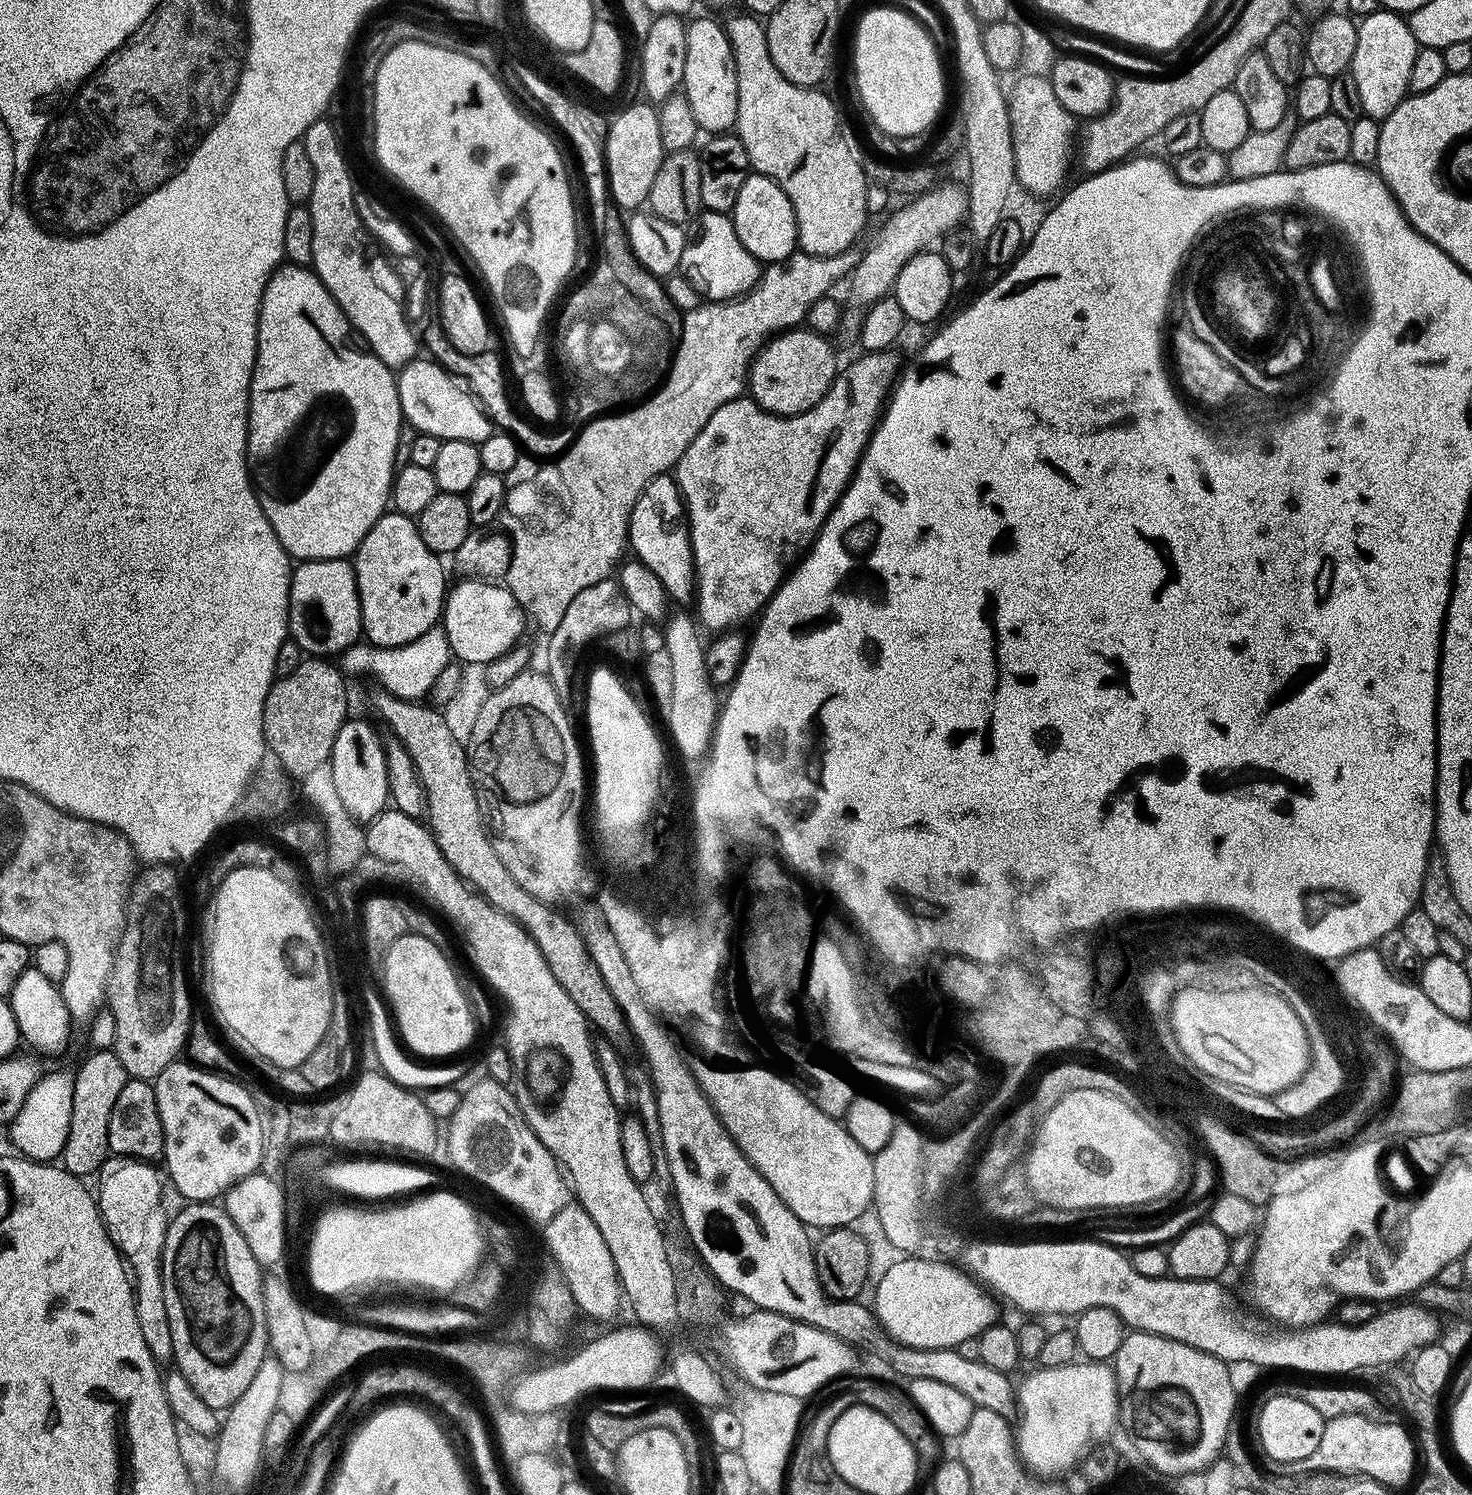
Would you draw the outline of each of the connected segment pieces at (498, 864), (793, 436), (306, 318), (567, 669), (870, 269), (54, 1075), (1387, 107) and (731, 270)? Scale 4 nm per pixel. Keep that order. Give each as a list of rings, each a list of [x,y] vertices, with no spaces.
[[[377,687],[372,696],[372,708],[384,719],[384,728],[393,732],[406,746],[410,758],[416,767],[416,773],[424,784],[424,793],[428,795],[426,813],[430,831],[436,838],[436,845],[450,862],[452,869],[461,876],[475,891],[479,892],[488,903],[521,924],[534,938],[538,950],[546,958],[554,978],[562,982],[562,990],[574,998],[578,1010],[587,1018],[589,1025],[599,1035],[615,1046],[629,1043],[628,1023],[614,998],[610,986],[602,978],[598,966],[590,958],[580,936],[579,927],[563,916],[551,904],[543,904],[534,894],[522,890],[514,880],[514,874],[506,868],[502,858],[496,853],[495,843],[480,813],[478,798],[474,790],[472,775],[468,773],[468,754],[465,745],[454,738],[443,711],[439,707],[396,697],[385,688]]]
[[[896,350],[864,352],[853,364],[848,364],[845,368],[843,365],[837,371],[830,390],[826,390],[823,398],[810,410],[806,410],[802,414],[775,416],[774,413],[761,408],[751,398],[731,400],[722,406],[718,406],[718,410],[714,410],[714,414],[710,414],[710,422],[706,422],[706,426],[702,426],[698,438],[694,438],[694,442],[690,442],[686,454],[682,454],[682,458],[676,463],[674,479],[680,489],[681,496],[683,496],[689,538],[692,541],[693,566],[695,568],[694,605],[696,604],[696,610],[694,609],[694,612],[699,623],[701,625],[704,623],[712,631],[712,634],[723,634],[740,626],[736,624],[742,623],[743,620],[750,619],[749,621],[751,621],[763,609],[764,605],[772,599],[777,588],[784,583],[785,576],[788,575],[793,565],[801,559],[805,549],[815,540],[820,532],[820,527],[826,522],[832,508],[840,500],[840,496],[844,493],[844,489],[848,487],[848,483],[851,482],[852,475],[856,472],[856,466],[860,463],[860,457],[864,454],[864,448],[868,444],[868,439],[872,437],[872,431],[876,429],[876,425],[885,411],[890,393],[901,372],[902,363],[900,364],[900,356],[896,353]]]
[[[281,263],[280,267],[273,272],[272,277],[268,279],[268,285],[264,288],[264,293],[258,305],[260,317],[258,318],[258,338],[256,339],[256,365],[252,371],[252,381],[250,382],[250,390],[248,391],[248,466],[252,477],[252,487],[256,490],[256,497],[262,506],[262,510],[266,514],[266,518],[270,522],[270,526],[274,526],[274,534],[278,534],[278,542],[282,542],[282,546],[288,552],[289,557],[295,558],[297,561],[306,560],[338,560],[348,558],[359,548],[362,538],[366,538],[366,534],[374,526],[374,522],[378,522],[378,518],[384,515],[390,504],[392,494],[392,477],[398,467],[396,461],[396,451],[401,451],[402,440],[400,444],[400,424],[402,425],[402,413],[400,410],[400,395],[398,394],[398,386],[396,385],[398,376],[393,369],[383,364],[378,357],[372,352],[363,350],[359,352],[356,348],[348,345],[348,332],[350,333],[350,325],[346,316],[342,314],[342,310],[338,306],[338,302],[334,302],[334,298],[326,290],[326,286],[322,286],[322,282],[317,278],[311,267],[301,266],[298,264]]]
[[[609,578],[602,582],[594,582],[594,586],[586,586],[586,590],[576,595],[574,602],[566,606],[566,614],[562,614],[562,622],[558,630],[547,637],[548,640],[548,681],[561,698],[568,698],[572,692],[572,671],[576,668],[576,659],[584,652],[587,644],[604,638],[608,633],[622,630],[633,623],[634,611],[620,588],[619,579]]]
[[[941,183],[930,192],[909,199],[905,208],[900,208],[892,218],[885,222],[884,230],[876,242],[860,257],[850,273],[852,280],[852,300],[861,306],[867,306],[889,295],[896,287],[896,279],[902,266],[929,246],[952,231],[965,219],[968,211],[968,198],[963,187]]]
[[[70,1069],[50,1073],[47,1071],[31,1088],[26,1102],[8,1126],[14,1146],[25,1159],[51,1163],[63,1155],[66,1138],[69,1137],[74,1086],[75,1073]]]
[[[1381,10],[1359,21],[1358,50],[1354,50],[1350,71],[1361,95],[1361,106],[1367,115],[1386,117],[1404,99],[1417,51],[1414,34],[1401,13]]]
[[[705,211],[699,217],[699,222],[700,229],[697,230],[696,237],[693,240],[691,237],[684,245],[679,271],[687,276],[691,284],[700,291],[700,295],[705,301],[734,300],[738,296],[743,296],[760,281],[761,261],[756,260],[754,254],[750,254],[750,250],[746,250],[746,246],[742,246],[742,238],[738,238],[738,234],[734,230],[731,215]]]

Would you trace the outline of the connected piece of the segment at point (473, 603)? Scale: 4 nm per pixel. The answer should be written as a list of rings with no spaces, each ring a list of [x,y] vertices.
[[[466,578],[470,580],[460,580],[456,584],[456,589],[447,593],[444,601],[444,610],[442,613],[442,629],[448,636],[451,655],[460,662],[489,662],[506,655],[516,644],[521,643],[526,625],[526,613],[521,608],[514,594],[506,586],[499,583],[491,584],[484,578]]]

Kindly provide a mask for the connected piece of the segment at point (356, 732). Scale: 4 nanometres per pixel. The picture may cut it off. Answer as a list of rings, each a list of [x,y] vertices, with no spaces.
[[[345,720],[338,730],[330,763],[334,774],[334,786],[346,810],[358,822],[371,822],[389,807],[388,770],[381,733],[375,732],[364,720]]]

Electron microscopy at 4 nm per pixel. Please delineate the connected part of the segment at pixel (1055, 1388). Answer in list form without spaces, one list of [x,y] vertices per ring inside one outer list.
[[[1073,1362],[1057,1368],[1037,1367],[1021,1384],[1014,1396],[1020,1421],[1014,1424],[1016,1450],[1024,1467],[1034,1476],[1060,1478],[1063,1472],[1079,1465],[1112,1431],[1118,1428],[1120,1393],[1116,1391],[1116,1374],[1104,1362]]]

